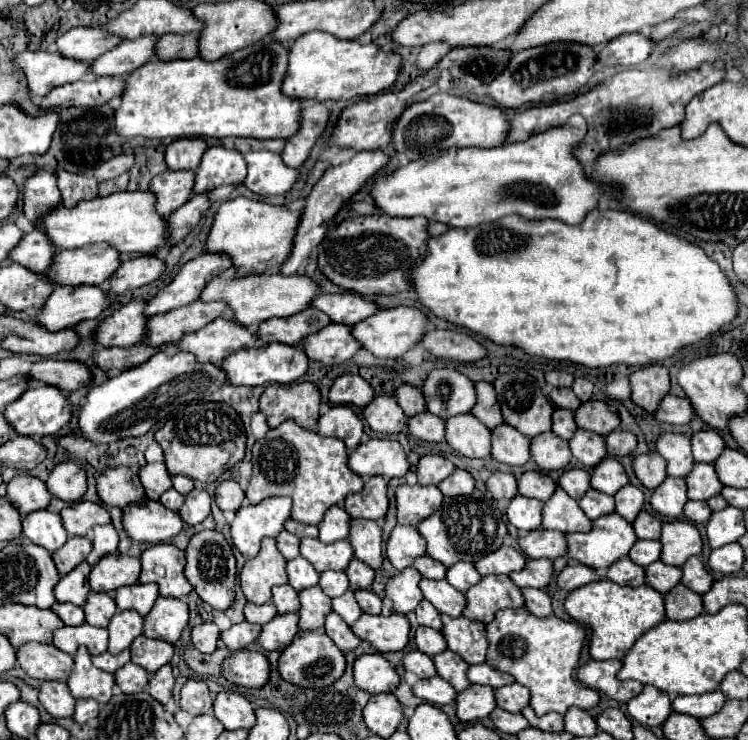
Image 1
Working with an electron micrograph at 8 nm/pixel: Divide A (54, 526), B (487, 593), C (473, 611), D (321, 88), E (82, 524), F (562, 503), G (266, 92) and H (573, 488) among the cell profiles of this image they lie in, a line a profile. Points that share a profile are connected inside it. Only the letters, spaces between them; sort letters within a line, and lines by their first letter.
A
B C
D
E
F
G
H

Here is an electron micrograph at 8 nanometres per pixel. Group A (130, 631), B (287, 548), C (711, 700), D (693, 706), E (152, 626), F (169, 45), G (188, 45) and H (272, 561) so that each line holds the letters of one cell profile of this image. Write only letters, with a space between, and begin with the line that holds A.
A
B
C D
E
F G
H

